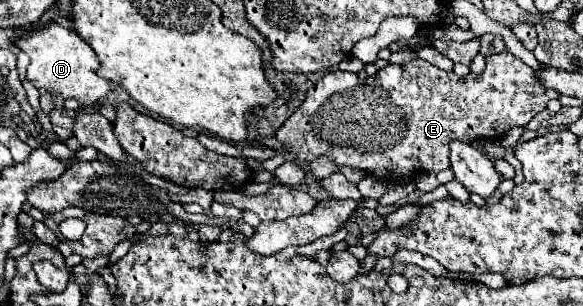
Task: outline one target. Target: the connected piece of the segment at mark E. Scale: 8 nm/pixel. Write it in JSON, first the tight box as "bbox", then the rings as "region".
{"bbox":[279,52,559,184],"region":[[[511,52],[487,56],[487,62],[489,66],[481,74],[469,74],[467,78],[439,70],[421,58],[407,64],[389,64],[365,80],[353,72],[331,70],[313,88],[309,88],[305,102],[279,128],[281,146],[287,150],[287,158],[299,164],[311,164],[325,156],[337,166],[359,168],[379,180],[393,178],[393,184],[413,182],[423,172],[437,174],[447,170],[449,144],[455,138],[463,142],[469,142],[471,138],[499,140],[511,128],[525,126],[537,112],[545,110],[551,98],[559,98],[557,90],[545,88],[537,80],[537,72]]]}

